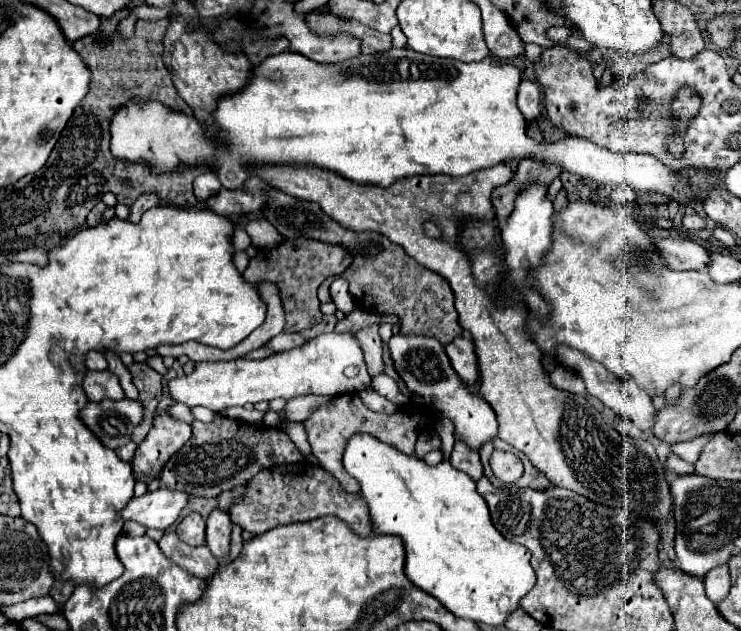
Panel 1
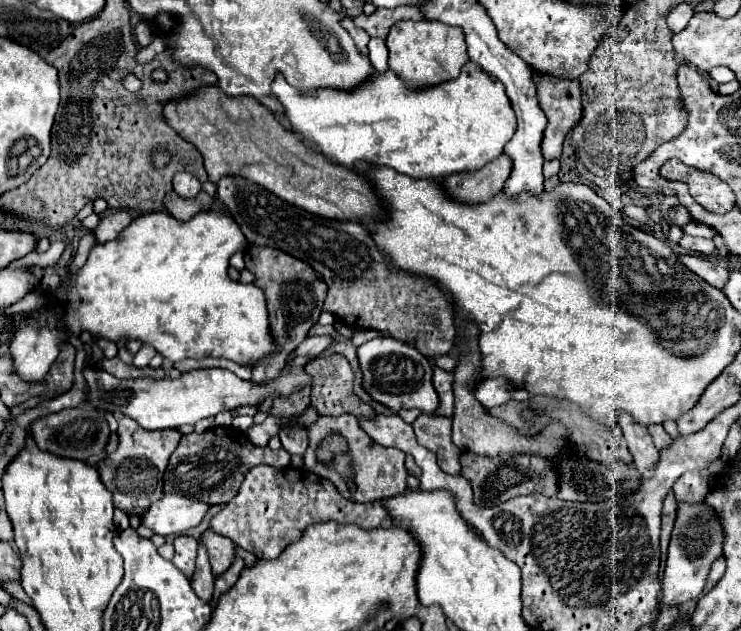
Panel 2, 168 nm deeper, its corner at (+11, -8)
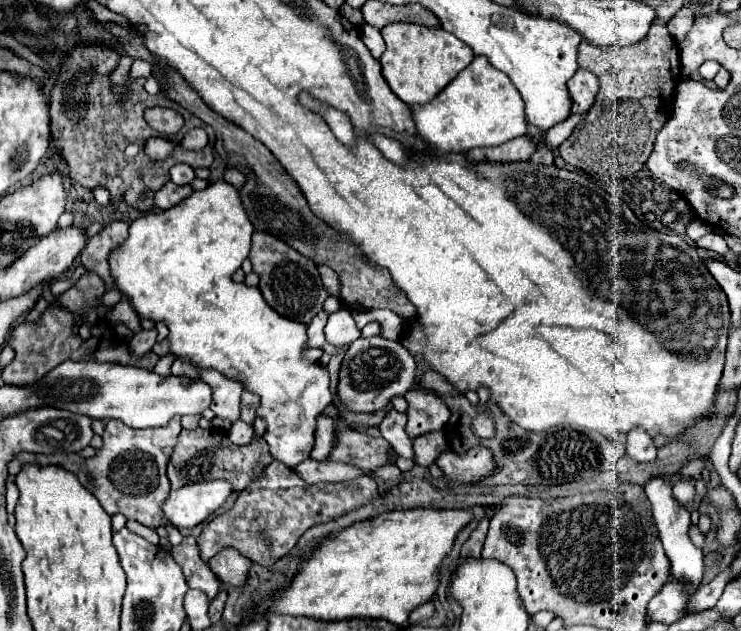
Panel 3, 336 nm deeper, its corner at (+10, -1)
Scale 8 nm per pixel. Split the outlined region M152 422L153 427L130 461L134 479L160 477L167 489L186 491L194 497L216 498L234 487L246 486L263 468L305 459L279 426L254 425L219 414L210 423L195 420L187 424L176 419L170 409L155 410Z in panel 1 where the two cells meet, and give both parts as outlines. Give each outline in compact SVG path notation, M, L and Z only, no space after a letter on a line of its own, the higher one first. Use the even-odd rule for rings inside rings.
M170 409L155 410L152 422L153 427L137 445L130 461L135 480L150 481L161 477L167 461L192 437L192 424L176 419Z
M215 414L210 423L193 421L192 437L167 461L160 482L167 489L186 491L190 496L216 498L234 487L246 486L263 468L304 459L279 426L254 425Z

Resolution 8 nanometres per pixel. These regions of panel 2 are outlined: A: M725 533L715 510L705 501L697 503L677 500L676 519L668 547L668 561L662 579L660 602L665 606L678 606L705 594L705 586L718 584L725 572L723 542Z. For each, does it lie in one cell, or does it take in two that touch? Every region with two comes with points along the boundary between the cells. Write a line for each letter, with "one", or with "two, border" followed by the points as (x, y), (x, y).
A: two, border (723, 556), (720, 556), (711, 565), (706, 578), (707, 583)

